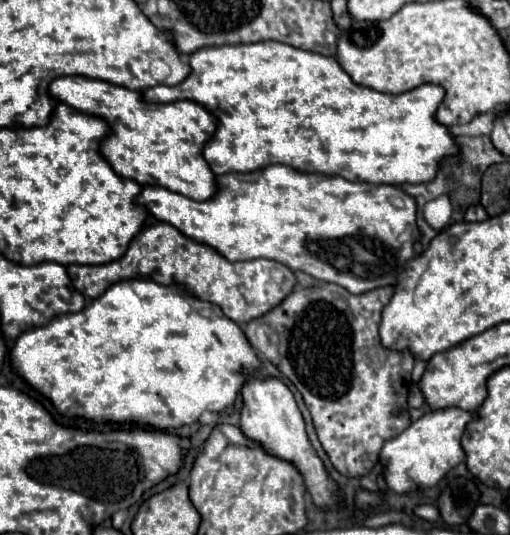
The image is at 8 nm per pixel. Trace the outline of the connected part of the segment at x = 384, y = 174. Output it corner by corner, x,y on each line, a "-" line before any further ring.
276,40
200,48
190,54
188,62
192,74
184,82
176,86
154,86
142,94
146,102
194,100
218,118
218,130
212,142
204,146
204,158
216,176
224,172
256,172
256,168
264,168
264,164
288,164
298,172
342,176
374,186
402,186
432,182
440,170
440,162
460,154
450,128
436,120
436,110
446,96
438,84
422,84
398,96
382,94
356,84
336,58
292,48

